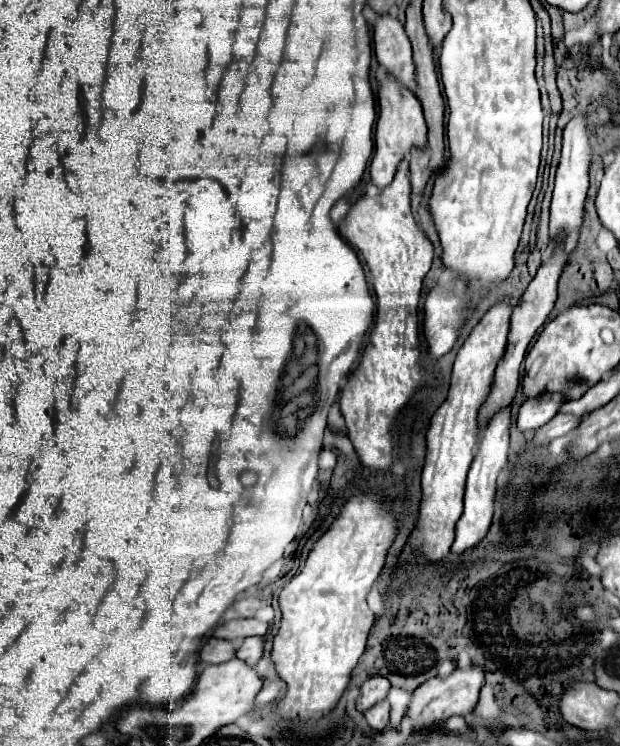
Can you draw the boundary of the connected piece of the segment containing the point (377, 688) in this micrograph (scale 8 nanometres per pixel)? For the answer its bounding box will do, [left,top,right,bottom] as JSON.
[356,675,390,711]

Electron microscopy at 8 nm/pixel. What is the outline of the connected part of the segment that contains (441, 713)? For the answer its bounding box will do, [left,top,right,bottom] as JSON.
[408,665,486,729]

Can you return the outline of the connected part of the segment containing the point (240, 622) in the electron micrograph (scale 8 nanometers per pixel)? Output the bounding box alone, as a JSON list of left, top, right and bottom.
[214,619,270,639]

